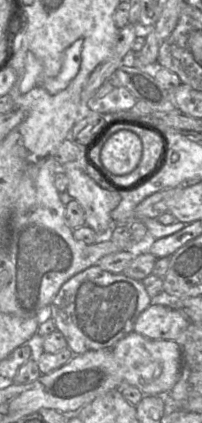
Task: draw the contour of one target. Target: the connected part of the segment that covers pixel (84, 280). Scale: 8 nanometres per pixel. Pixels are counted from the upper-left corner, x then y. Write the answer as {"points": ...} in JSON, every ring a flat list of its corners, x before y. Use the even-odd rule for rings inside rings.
{"points":[[97,264,79,272,67,280,50,303,51,318,74,355,90,350,112,349,127,334,134,330,138,316,152,303,142,281,134,280,123,273,113,274,102,270]]}

